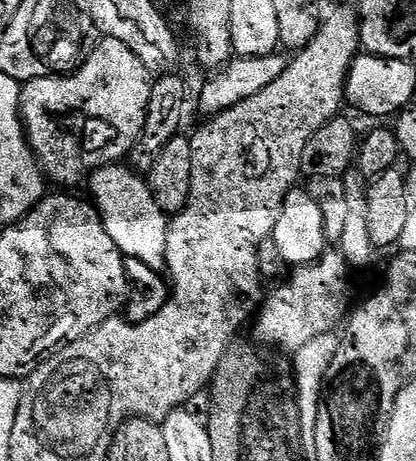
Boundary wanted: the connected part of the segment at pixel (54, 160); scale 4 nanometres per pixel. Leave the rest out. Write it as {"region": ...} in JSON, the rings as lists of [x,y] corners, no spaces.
{"region":[[[104,37],[93,47],[90,57],[83,59],[71,73],[23,84],[20,89],[20,118],[24,120],[28,146],[32,148],[47,182],[61,183],[64,186],[61,188],[72,189],[83,171],[91,173],[99,167],[119,164],[123,160],[120,158],[131,152],[142,133],[153,82],[153,72],[148,71],[146,65],[142,65],[142,61],[122,45],[122,41]]]}

